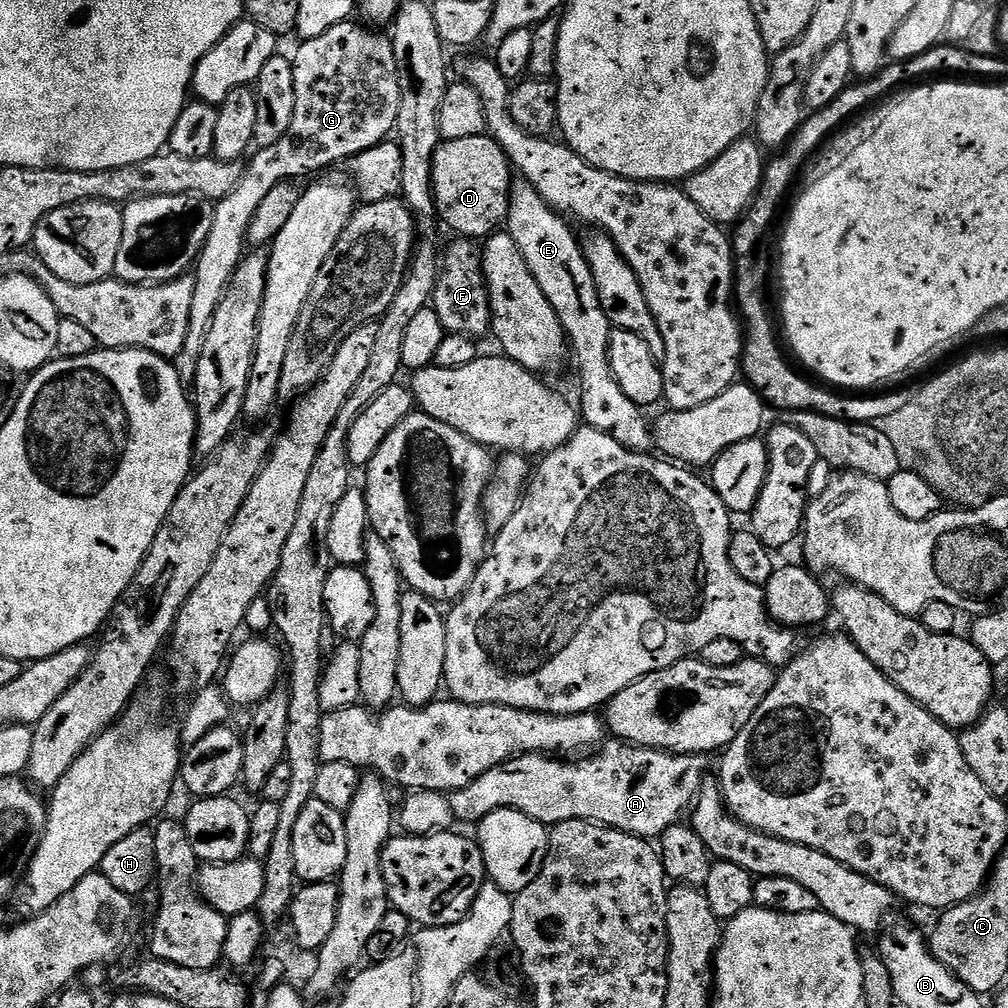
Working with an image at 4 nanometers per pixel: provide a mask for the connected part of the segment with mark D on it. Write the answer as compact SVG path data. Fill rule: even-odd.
M485 134L474 138L444 140L436 148L436 157L432 160L432 192L436 196L436 216L444 219L456 231L457 237L487 238L505 227L513 179L514 169L508 155L491 136Z

